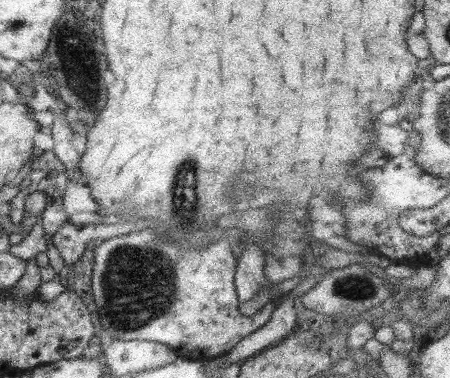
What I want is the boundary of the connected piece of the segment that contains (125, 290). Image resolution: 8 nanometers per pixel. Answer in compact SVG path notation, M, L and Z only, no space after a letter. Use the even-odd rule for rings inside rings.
M142 230L103 240L100 245L93 246L90 286L103 335L108 334L108 338L120 341L148 340L165 345L188 360L209 360L228 353L240 340L266 324L278 302L268 301L254 315L238 312L239 303L233 285L237 262L225 235L226 231L221 233L218 241L202 248L180 248L177 244L166 244L166 238L162 240L162 236L158 240L150 230Z

